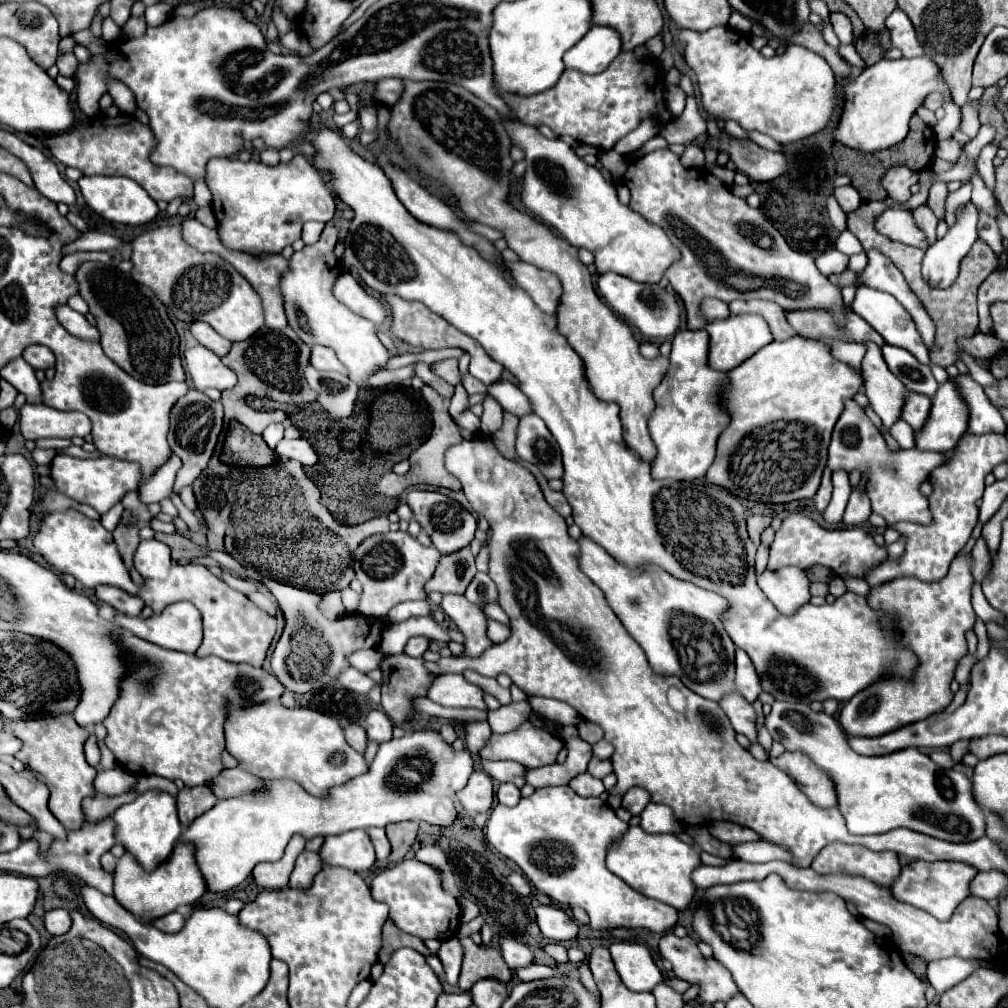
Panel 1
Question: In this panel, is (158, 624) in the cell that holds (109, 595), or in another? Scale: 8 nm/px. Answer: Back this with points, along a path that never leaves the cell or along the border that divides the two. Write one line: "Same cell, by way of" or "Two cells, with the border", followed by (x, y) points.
Two cells, with the border (113, 613), (119, 612), (129, 617), (136, 617), (141, 615)

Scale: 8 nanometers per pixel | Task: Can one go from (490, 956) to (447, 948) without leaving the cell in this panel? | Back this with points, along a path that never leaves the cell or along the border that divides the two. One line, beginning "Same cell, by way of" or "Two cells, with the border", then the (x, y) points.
Two cells, with the border (458, 985), (464, 955), (464, 949), (461, 945), (460, 938)

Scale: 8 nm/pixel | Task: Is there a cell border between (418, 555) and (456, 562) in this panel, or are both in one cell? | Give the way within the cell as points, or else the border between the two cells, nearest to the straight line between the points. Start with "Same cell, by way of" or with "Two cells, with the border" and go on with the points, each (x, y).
Two cells, with the border (428, 594), (426, 594), (424, 586), (433, 578), (433, 575), (437, 570), (439, 561), (441, 560), (442, 556)

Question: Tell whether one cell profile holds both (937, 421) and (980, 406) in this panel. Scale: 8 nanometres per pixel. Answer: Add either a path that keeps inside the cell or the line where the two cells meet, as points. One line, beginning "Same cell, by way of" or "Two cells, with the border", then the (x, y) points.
Two cells, with the border (950, 380), (955, 384), (956, 392), (960, 394), (961, 401), (964, 402), (964, 406), (967, 406), (968, 409), (967, 432)

